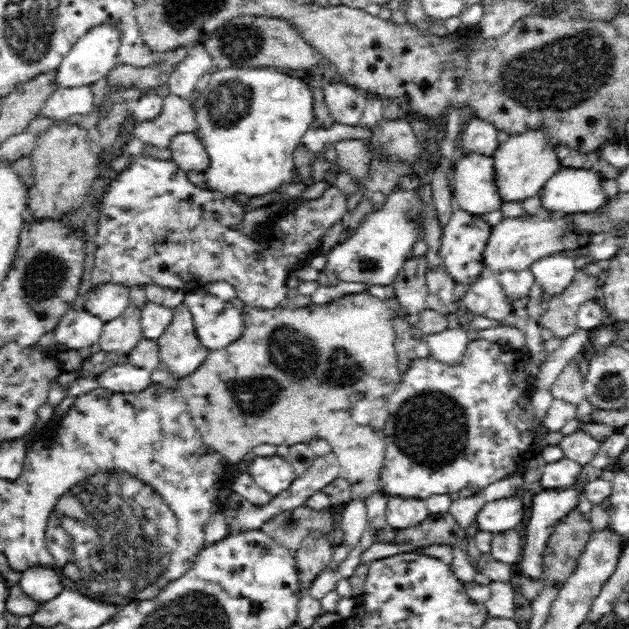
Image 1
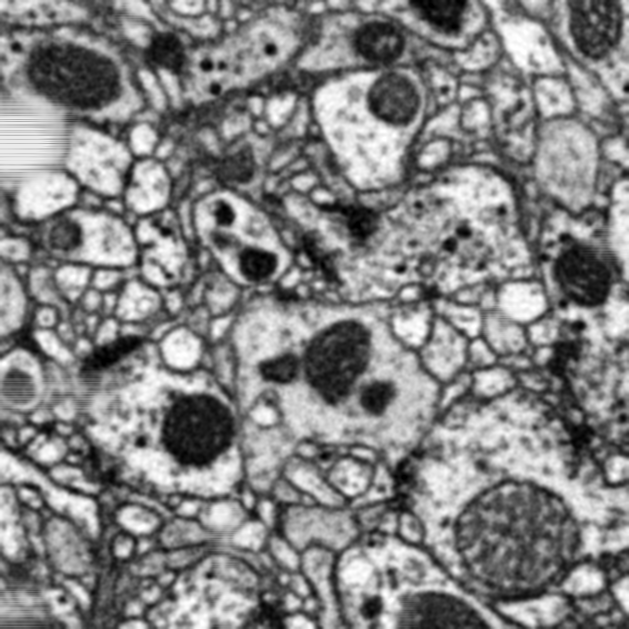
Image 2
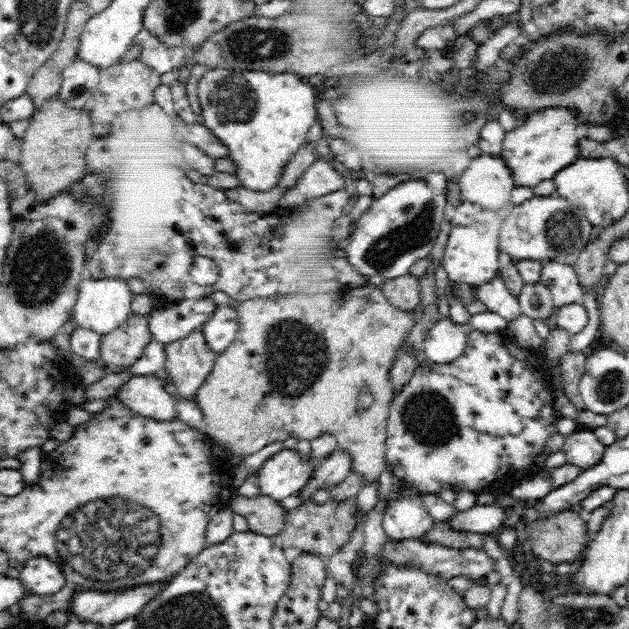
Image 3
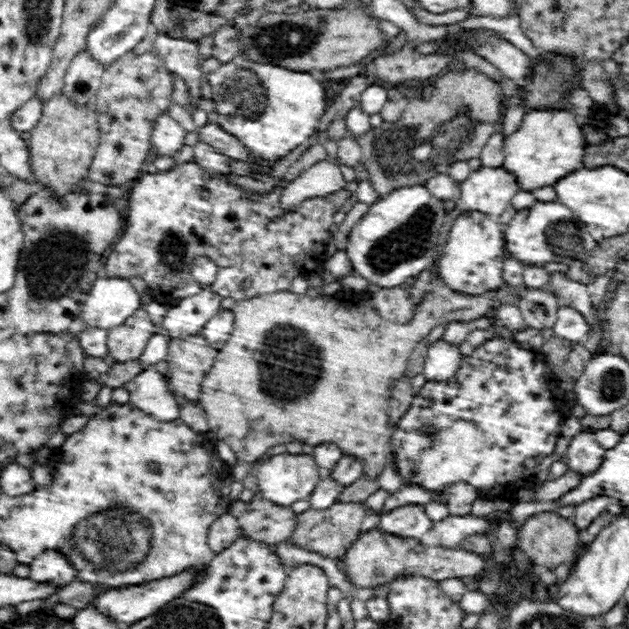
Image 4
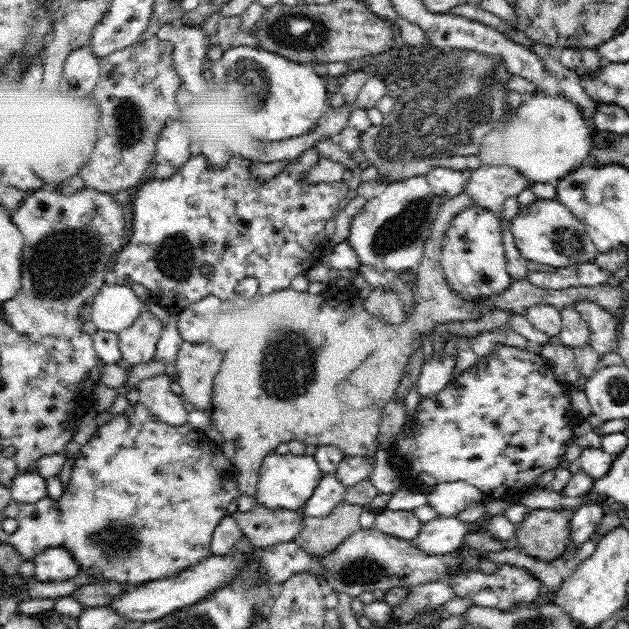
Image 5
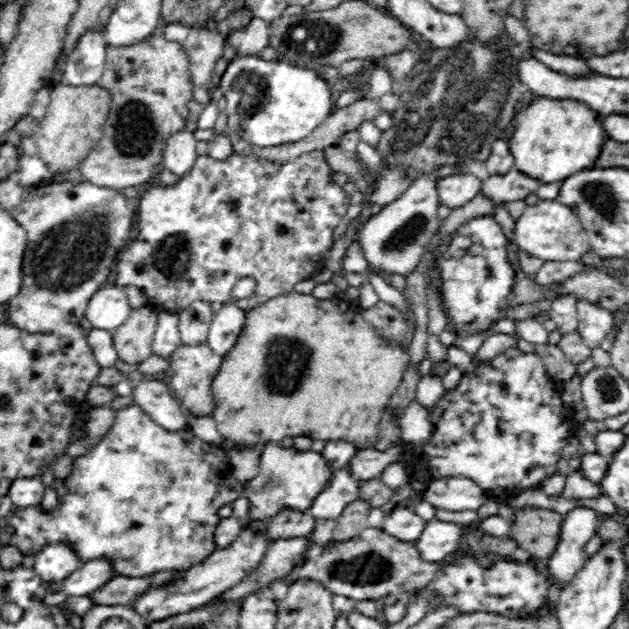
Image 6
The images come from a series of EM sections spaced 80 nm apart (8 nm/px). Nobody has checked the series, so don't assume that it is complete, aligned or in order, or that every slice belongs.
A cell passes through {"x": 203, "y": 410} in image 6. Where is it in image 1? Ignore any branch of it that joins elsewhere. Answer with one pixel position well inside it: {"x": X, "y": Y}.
{"x": 179, "y": 349}

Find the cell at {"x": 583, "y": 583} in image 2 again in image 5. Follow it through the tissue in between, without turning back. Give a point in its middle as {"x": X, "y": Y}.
{"x": 56, "y": 565}

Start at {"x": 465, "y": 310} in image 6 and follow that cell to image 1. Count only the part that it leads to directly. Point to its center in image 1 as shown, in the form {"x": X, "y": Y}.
{"x": 464, "y": 238}

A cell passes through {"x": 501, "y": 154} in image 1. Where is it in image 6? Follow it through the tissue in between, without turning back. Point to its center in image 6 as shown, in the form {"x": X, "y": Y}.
{"x": 554, "y": 138}

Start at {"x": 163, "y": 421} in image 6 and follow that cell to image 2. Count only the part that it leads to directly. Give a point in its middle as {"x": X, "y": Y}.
{"x": 495, "y": 380}

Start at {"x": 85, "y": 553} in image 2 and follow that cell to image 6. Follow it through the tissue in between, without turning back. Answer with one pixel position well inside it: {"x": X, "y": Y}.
{"x": 538, "y": 531}

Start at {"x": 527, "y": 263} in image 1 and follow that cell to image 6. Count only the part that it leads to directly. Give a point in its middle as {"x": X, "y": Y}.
{"x": 548, "y": 230}

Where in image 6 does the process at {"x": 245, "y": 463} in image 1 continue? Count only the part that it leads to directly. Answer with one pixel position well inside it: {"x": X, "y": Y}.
{"x": 288, "y": 479}

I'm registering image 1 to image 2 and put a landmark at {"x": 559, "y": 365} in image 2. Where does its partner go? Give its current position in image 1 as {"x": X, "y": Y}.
{"x": 69, "y": 365}

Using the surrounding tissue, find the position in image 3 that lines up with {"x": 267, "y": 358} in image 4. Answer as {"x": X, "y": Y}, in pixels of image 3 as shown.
{"x": 271, "y": 356}

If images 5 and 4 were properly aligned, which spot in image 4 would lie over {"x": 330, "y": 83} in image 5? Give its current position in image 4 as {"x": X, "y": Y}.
{"x": 332, "y": 87}

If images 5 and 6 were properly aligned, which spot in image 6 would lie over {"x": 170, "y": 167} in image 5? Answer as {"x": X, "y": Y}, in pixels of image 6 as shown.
{"x": 171, "y": 167}

